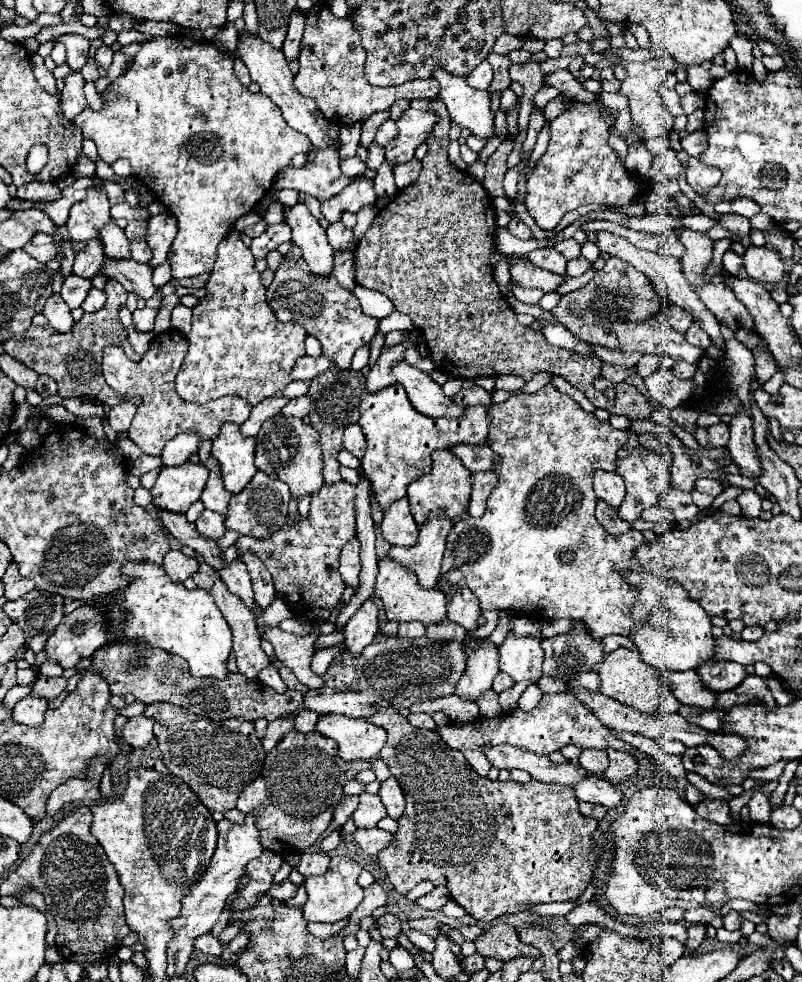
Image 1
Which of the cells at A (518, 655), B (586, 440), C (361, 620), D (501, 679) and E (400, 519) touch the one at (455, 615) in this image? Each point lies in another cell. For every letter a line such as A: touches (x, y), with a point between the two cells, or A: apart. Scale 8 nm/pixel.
A: apart
B: touches (465, 587)
C: apart
D: apart
E: apart

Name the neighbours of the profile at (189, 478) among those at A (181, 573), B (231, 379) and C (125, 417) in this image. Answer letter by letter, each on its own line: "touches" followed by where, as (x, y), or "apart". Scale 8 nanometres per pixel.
A: apart
B: apart
C: apart

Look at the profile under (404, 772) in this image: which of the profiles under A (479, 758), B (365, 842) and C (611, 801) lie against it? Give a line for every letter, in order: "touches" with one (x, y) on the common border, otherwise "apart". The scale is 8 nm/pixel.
A: touches (472, 767)
B: touches (385, 846)
C: touches (575, 794)

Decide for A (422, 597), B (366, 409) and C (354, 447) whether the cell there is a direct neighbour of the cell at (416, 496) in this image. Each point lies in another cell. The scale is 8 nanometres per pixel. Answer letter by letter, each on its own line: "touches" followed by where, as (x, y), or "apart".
A: apart
B: touches (428, 471)
C: apart

